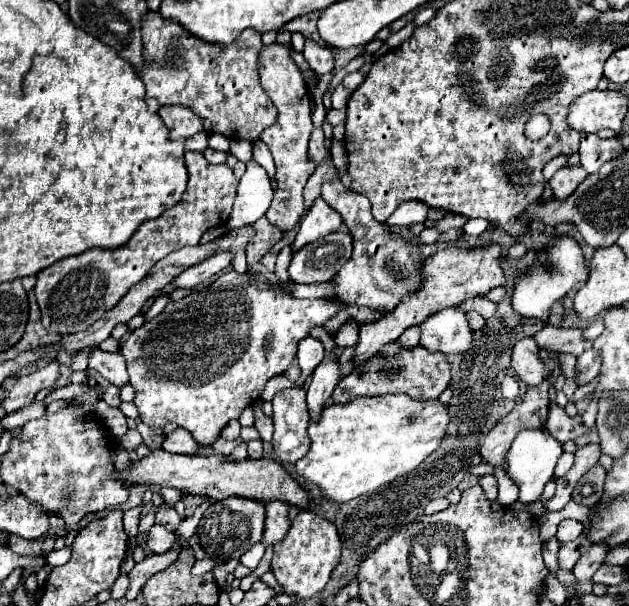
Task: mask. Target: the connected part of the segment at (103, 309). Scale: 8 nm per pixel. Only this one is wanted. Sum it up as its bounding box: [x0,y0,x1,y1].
[34,152,238,334]

